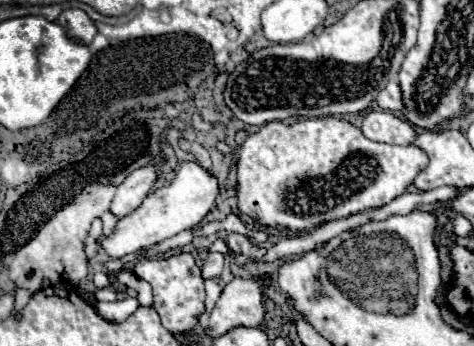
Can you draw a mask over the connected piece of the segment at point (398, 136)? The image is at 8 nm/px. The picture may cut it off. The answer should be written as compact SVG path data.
M386 110L368 112L364 118L362 132L366 138L374 142L400 144L400 146L408 146L416 138L412 124L396 118L392 112L386 112Z

